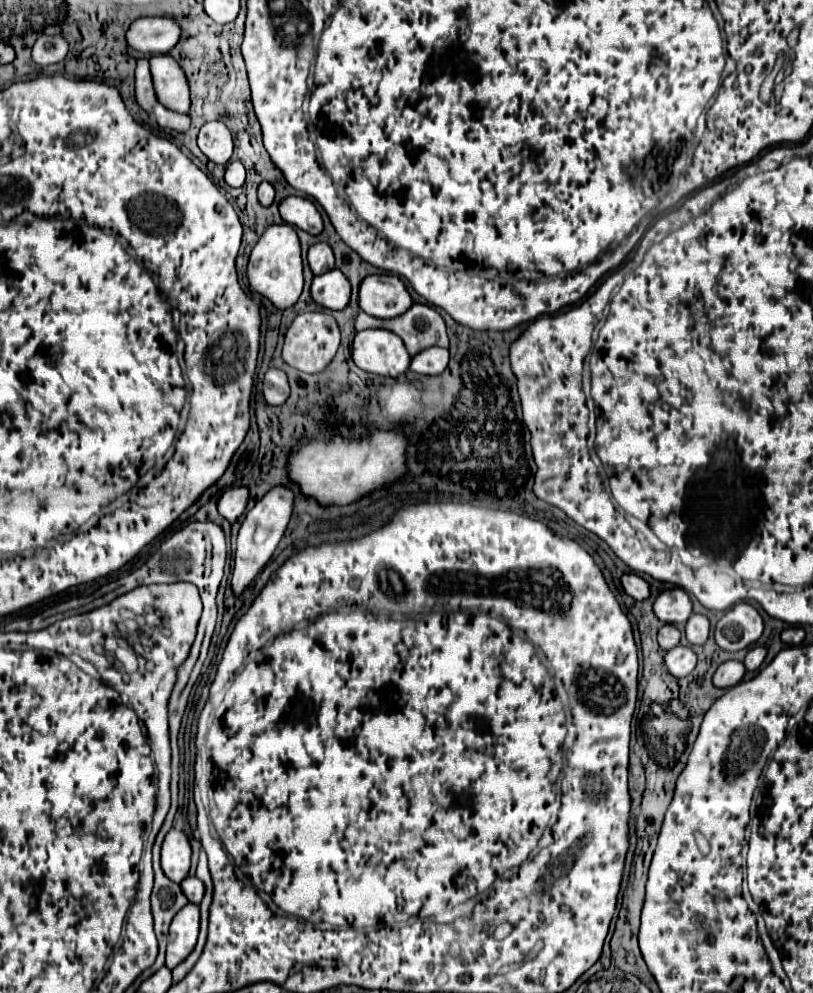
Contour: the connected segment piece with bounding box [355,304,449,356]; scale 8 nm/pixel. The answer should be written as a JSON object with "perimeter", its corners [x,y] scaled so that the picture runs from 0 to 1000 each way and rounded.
{"perimeter":[[[508,306],[498,316],[493,316],[491,320],[481,320],[481,322],[459,320],[449,314],[442,314],[437,322],[437,330],[439,332],[454,332],[454,330],[483,332],[483,336],[488,336],[498,344],[506,359],[530,348],[552,350],[552,338],[550,338],[547,324],[535,314],[535,310],[525,306]]]}

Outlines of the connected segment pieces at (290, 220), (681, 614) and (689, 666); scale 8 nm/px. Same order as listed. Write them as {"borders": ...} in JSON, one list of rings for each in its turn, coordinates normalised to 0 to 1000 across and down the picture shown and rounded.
{"borders":[[[[353,197],[343,205],[343,213],[346,213],[346,220],[358,228],[365,228],[385,238],[392,238],[397,234],[397,220],[390,207],[378,199]]],[[[825,592],[808,600],[803,614],[806,614],[806,620],[818,628],[843,628],[850,620],[852,608],[843,594]]],[[[830,651],[828,655],[823,655],[818,659],[818,669],[820,669],[823,677],[830,683],[840,683],[840,681],[845,681],[845,679],[852,677],[852,673],[857,669],[857,661],[845,651]]]]}

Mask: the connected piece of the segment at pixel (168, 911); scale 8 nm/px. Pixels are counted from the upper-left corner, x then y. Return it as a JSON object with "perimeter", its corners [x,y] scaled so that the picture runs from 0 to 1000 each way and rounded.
{"perimeter":[[[193,856],[188,860],[188,876],[191,876],[191,892],[188,892],[188,900],[186,900],[186,916],[188,916],[188,924],[191,924],[191,941],[196,947],[196,963],[193,963],[193,969],[183,977],[178,977],[181,983],[193,979],[203,971],[203,947],[205,947],[208,931],[210,931],[213,922],[230,910],[230,904],[223,898],[220,890],[210,888],[200,880],[200,876],[196,872]]]}

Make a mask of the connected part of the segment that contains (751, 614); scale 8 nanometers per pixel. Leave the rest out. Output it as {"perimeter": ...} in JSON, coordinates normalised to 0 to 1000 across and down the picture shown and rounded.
{"perimeter":[[[911,606],[892,616],[879,630],[879,647],[894,657],[907,657],[934,645],[938,638],[936,618],[919,606]]]}

